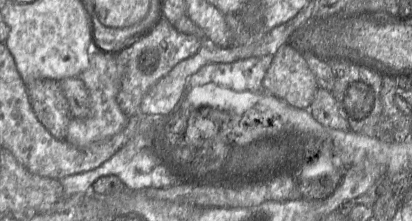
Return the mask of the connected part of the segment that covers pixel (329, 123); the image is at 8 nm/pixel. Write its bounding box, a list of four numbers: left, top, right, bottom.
[308,88,350,131]

